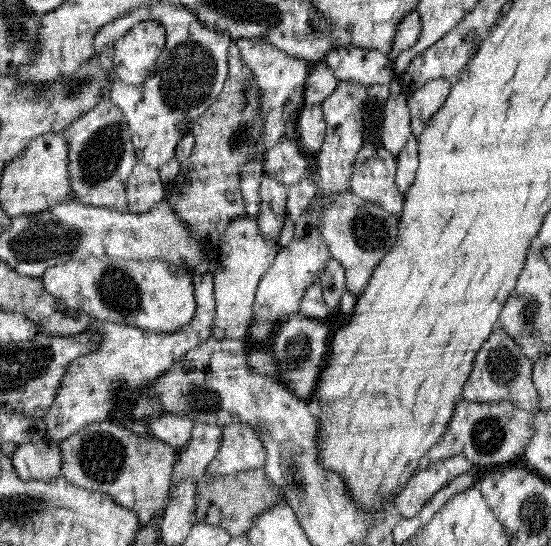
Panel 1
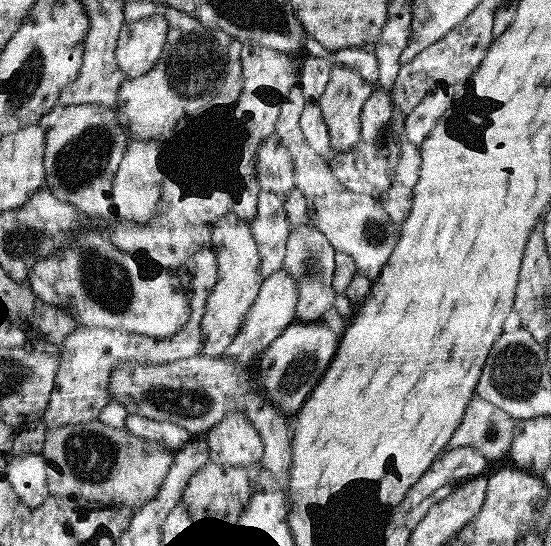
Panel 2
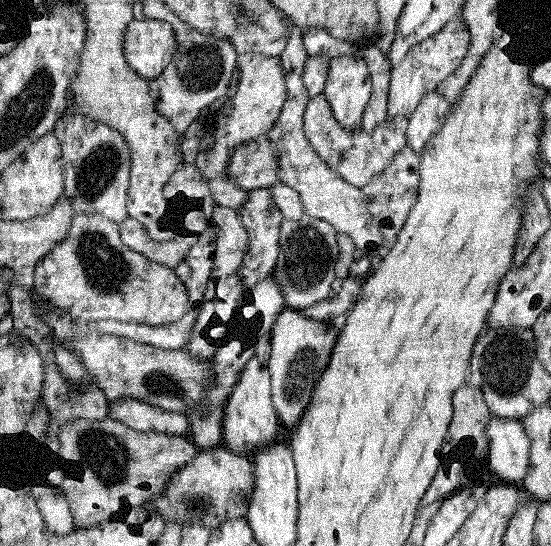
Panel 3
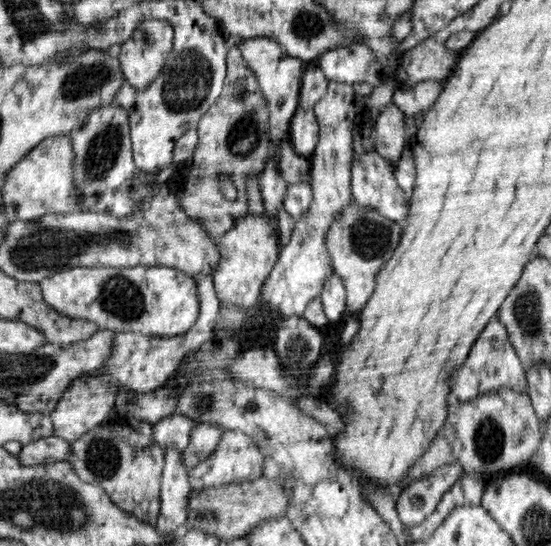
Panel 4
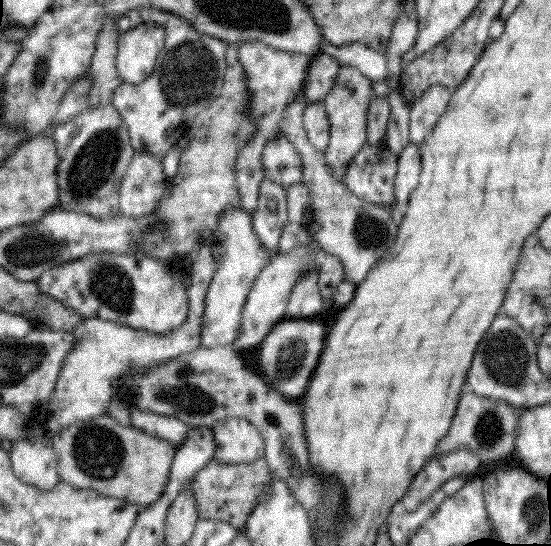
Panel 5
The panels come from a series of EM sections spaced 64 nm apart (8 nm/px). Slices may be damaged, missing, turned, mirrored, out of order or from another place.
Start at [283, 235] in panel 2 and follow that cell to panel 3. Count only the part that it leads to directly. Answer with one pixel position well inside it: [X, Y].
[260, 218]

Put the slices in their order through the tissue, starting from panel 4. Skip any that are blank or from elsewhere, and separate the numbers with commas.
4, 1, 5, 2, 3

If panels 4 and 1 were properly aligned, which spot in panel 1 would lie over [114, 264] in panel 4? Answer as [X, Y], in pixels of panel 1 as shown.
[117, 260]

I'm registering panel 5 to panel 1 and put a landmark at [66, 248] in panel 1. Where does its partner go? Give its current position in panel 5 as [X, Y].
[62, 255]

